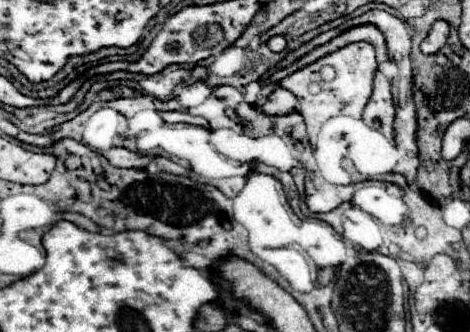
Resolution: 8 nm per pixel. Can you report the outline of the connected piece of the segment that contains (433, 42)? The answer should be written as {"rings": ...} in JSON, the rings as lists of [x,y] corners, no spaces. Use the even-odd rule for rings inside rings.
{"rings":[[[437,20],[429,32],[429,36],[421,42],[421,50],[425,54],[435,54],[443,48],[443,44],[447,42],[449,36],[449,24],[445,20]]]}

